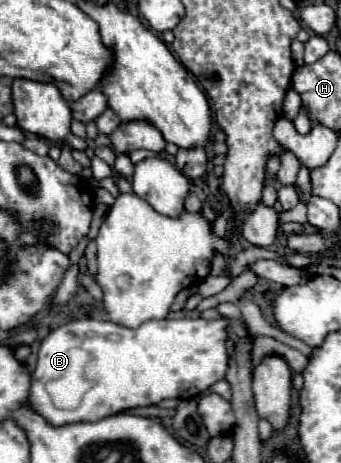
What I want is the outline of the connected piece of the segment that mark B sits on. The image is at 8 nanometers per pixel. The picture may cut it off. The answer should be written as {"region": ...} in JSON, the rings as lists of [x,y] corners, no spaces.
{"region":[[[92,317],[68,321],[58,329],[52,329],[40,345],[38,363],[32,373],[28,407],[40,413],[50,425],[70,425],[76,421],[100,421],[126,409],[156,405],[162,399],[192,399],[212,383],[226,377],[228,327],[228,317],[212,321],[202,317],[146,321],[138,329],[128,329],[112,321],[100,321]]]}

